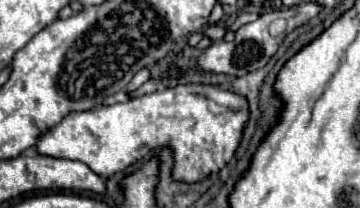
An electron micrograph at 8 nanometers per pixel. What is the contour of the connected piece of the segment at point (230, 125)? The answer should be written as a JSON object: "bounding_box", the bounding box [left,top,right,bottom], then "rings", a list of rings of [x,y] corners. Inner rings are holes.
{"bounding_box":[35,86,249,182],"rings":[[[173,86],[165,90],[157,90],[155,94],[145,94],[137,96],[125,104],[115,104],[115,106],[99,106],[95,110],[85,110],[85,112],[71,112],[67,114],[59,124],[49,128],[45,134],[39,136],[35,150],[43,156],[53,156],[53,158],[67,158],[67,160],[77,160],[87,164],[97,176],[107,178],[117,172],[123,172],[131,164],[143,158],[143,146],[145,146],[145,156],[149,156],[157,146],[171,146],[175,150],[175,168],[173,168],[173,178],[185,180],[185,182],[197,182],[203,176],[211,172],[219,172],[235,154],[243,126],[249,118],[249,108],[247,100],[243,96],[237,96],[233,92],[225,92],[221,88],[213,86]],[[207,100],[213,100],[221,106],[229,106],[231,112],[227,114],[213,114],[207,108]]]}

